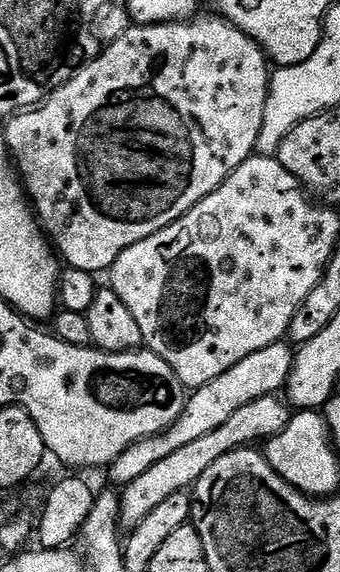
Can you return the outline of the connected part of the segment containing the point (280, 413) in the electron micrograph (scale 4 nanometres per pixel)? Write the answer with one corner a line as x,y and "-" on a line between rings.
278,395
244,403
240,411
234,412
228,418
228,423
224,423
224,427
216,427
216,431
203,435
201,439
195,439
193,443
188,443
188,447
180,447
180,451
172,451
172,455
160,459
160,463
148,467
148,471
144,471
140,479
132,479
132,483
124,486
120,493
121,524
127,530
135,529
140,519
145,519
157,504
164,503
164,499
168,499
169,496
194,486
200,479
200,475
204,475
204,471
208,471
208,467
216,463
216,459
228,455
233,449
245,449
258,443
254,441
259,443
270,441
276,435
280,435
284,427
288,427
291,416
291,406

